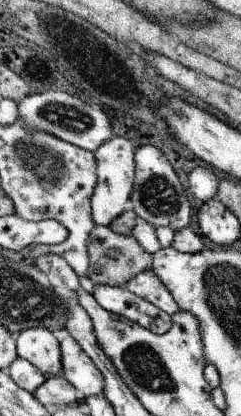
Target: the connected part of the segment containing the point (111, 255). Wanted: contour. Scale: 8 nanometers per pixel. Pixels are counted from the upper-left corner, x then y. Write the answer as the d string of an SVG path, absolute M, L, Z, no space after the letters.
M95 226L94 231L91 232L87 250L91 262L88 277L94 285L125 286L132 277L152 270L152 254L146 253L134 236L126 237L126 235L114 233L109 226Z

